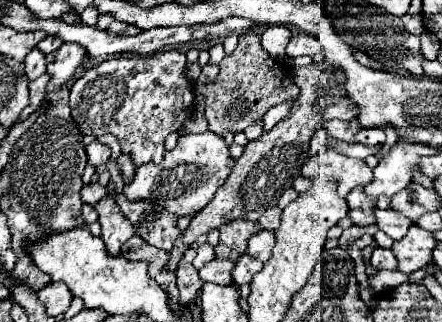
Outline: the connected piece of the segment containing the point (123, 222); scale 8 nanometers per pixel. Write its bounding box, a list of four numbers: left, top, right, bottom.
[95,197,133,255]

